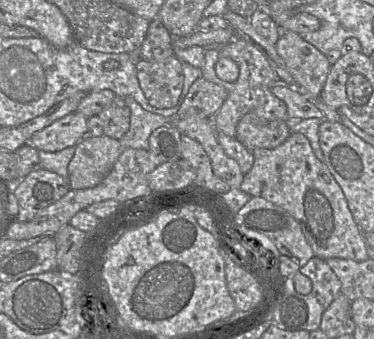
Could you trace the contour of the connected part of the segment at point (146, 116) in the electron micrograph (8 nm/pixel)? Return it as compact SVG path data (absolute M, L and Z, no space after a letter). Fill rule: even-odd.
M124 97L125 103L130 108L130 126L126 134L120 139L123 149L149 149L149 138L152 132L166 124L172 123L167 117L151 113L132 97Z

